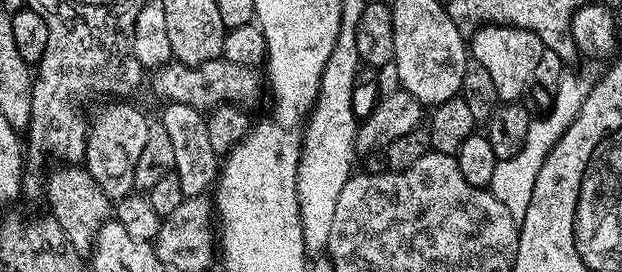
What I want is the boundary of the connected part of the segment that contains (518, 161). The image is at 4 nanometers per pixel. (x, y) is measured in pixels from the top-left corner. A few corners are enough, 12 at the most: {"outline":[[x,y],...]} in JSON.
{"outline":[[565,73],[551,107],[533,118],[514,157],[497,162],[490,190],[517,225],[534,181],[584,104]]}

